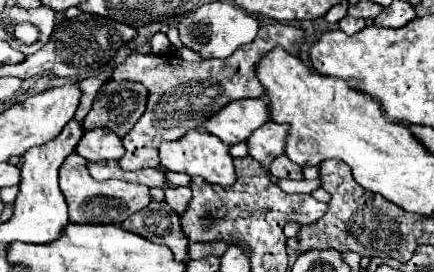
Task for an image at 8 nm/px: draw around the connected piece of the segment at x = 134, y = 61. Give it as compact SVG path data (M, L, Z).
M273 24L273 26L261 26L257 38L251 44L239 46L239 50L235 50L235 54L231 54L229 58L223 58L223 60L185 62L183 58L171 56L171 54L131 54L121 66L115 68L113 80L139 82L147 88L149 98L147 98L147 108L143 112L143 118L139 118L139 122L133 126L133 130L123 138L125 156L119 160L119 166L123 166L123 170L155 168L155 166L159 166L159 146L161 146L161 142L183 138L189 130L205 130L205 122L209 118L213 118L215 114L219 114L233 100L265 96L267 90L261 86L261 82L257 78L259 62L277 46L281 46L283 50L289 50L293 56L299 58L299 50L301 50L303 44L305 44L305 30L303 28L295 28L295 26L289 26L289 24Z

